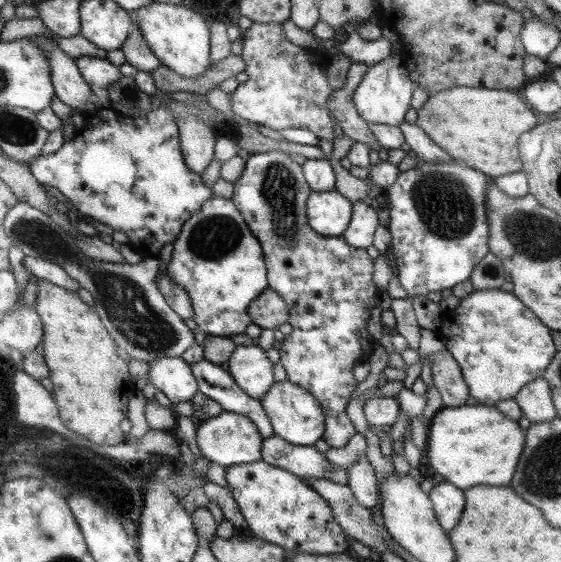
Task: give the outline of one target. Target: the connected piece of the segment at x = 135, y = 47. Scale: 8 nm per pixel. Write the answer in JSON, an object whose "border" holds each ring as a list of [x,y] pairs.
{"border":[[[138,27],[133,28],[132,32],[127,35],[120,50],[124,55],[125,63],[131,65],[137,71],[151,73],[160,66],[159,60],[146,46]]]}

